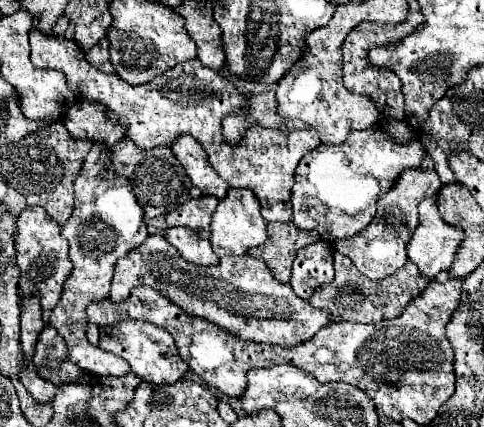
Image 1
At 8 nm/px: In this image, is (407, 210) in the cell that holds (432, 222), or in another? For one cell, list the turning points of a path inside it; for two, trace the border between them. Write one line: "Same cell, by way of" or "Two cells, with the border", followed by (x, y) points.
Two cells, with the border (409, 260), (406, 245), (408, 245), (408, 241), (410, 241), (416, 227), (419, 225), (418, 205), (425, 198), (435, 196)

